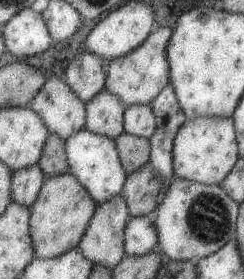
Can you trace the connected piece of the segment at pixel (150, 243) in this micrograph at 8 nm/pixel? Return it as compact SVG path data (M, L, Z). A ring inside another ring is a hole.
M147 216L129 217L124 226L124 252L129 256L143 256L155 250L156 226Z

